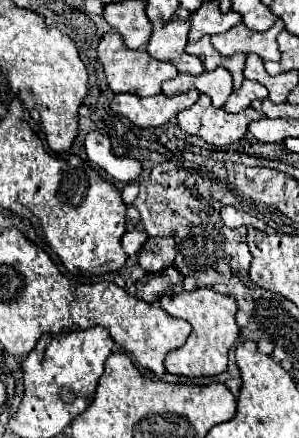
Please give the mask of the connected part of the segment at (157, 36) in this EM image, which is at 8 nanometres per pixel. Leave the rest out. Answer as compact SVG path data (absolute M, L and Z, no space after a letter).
M169 21L159 29L153 29L145 51L159 61L169 61L175 67L203 67L201 61L185 53L189 23L187 21Z

